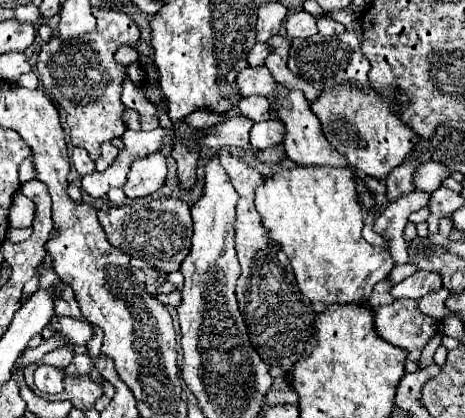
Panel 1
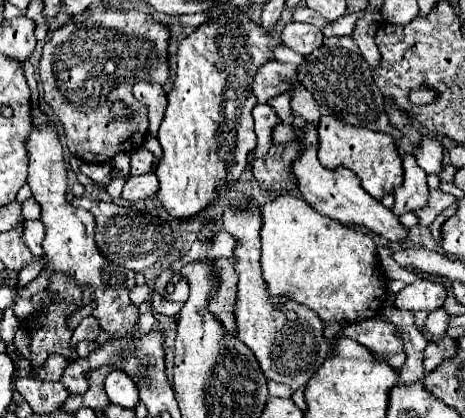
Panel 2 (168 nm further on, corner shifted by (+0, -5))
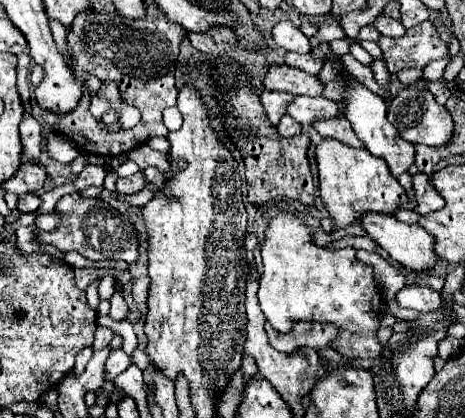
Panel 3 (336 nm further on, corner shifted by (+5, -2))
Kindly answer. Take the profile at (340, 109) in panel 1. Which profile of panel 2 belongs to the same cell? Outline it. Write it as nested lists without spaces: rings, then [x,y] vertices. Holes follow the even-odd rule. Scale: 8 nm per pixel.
[[[322,116],[320,124],[318,124],[318,136],[320,136],[320,144],[318,144],[320,164],[324,168],[336,168],[342,164],[342,166],[354,170],[362,182],[362,188],[372,198],[380,200],[384,194],[394,192],[394,188],[402,184],[402,180],[404,180],[402,160],[398,154],[396,140],[390,134],[352,126],[336,116]]]

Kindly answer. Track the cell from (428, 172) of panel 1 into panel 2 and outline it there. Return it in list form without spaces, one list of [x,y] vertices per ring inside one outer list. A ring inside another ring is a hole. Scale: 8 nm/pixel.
[[[422,136],[420,150],[414,154],[416,164],[422,166],[428,174],[442,172],[442,144],[432,136]]]

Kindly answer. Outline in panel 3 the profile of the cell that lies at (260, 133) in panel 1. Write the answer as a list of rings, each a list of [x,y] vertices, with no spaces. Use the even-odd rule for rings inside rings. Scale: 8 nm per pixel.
[[[283,115],[283,119],[281,119],[279,125],[277,125],[277,131],[279,131],[283,137],[293,137],[293,135],[299,135],[299,133],[301,133],[301,125],[299,125],[295,119],[291,119],[289,115]]]

